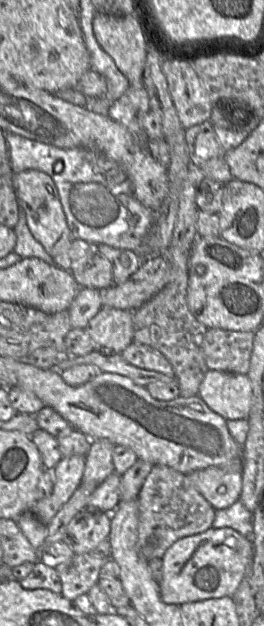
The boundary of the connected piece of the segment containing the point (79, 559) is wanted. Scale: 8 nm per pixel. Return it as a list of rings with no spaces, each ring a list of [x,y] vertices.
[[[89,553],[74,554],[55,565],[62,581],[62,595],[69,600],[87,594],[98,583],[101,567],[112,558],[93,557]]]

